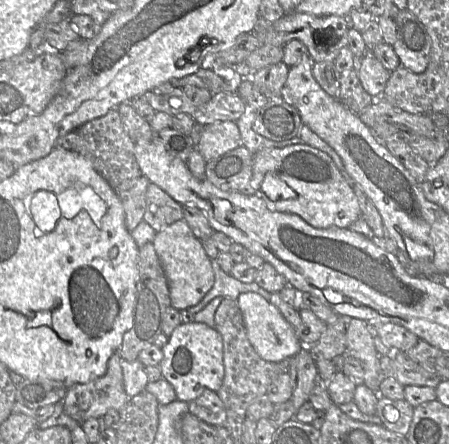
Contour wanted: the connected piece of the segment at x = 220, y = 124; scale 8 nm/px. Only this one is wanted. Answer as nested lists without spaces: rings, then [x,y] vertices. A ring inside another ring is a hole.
[[[217,121],[204,125],[197,150],[206,162],[242,146],[240,131],[233,121]]]

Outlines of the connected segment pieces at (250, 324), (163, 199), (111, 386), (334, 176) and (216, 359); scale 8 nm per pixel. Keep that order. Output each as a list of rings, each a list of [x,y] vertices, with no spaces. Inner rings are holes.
[[[256,292],[241,293],[237,303],[243,315],[248,339],[261,358],[270,362],[290,361],[302,349],[304,345],[296,330],[279,309],[263,296]]]
[[[149,183],[146,191],[143,221],[159,232],[182,219],[184,219],[182,205],[157,185]]]
[[[114,353],[103,376],[68,386],[62,401],[63,411],[82,424],[89,418],[103,417],[110,409],[123,408],[130,397],[124,389],[121,360],[120,355]]]
[[[305,143],[255,153],[251,186],[269,209],[297,214],[315,228],[349,228],[362,217],[356,194],[331,157]]]
[[[201,322],[181,323],[169,336],[162,348],[163,359],[159,364],[162,376],[174,388],[177,399],[192,402],[204,390],[218,392],[223,383],[225,367],[223,362],[223,340],[220,333]]]

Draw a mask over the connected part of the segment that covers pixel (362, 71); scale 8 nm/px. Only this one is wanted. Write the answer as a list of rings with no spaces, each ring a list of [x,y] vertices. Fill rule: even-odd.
[[[370,52],[358,58],[356,71],[365,91],[374,98],[381,98],[391,72]]]

